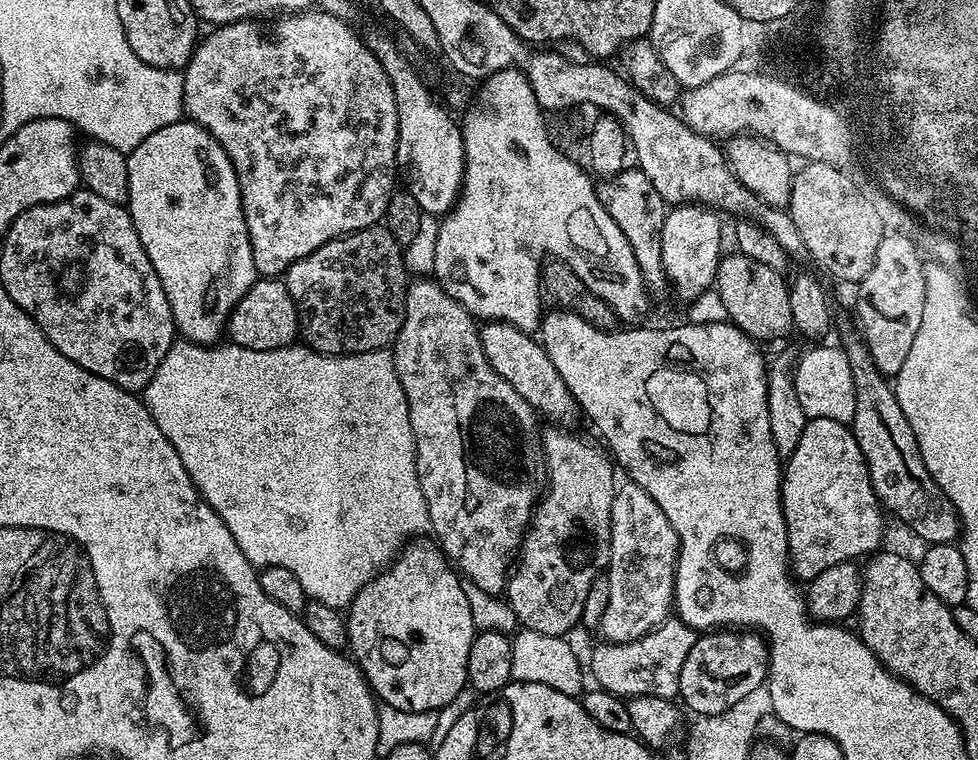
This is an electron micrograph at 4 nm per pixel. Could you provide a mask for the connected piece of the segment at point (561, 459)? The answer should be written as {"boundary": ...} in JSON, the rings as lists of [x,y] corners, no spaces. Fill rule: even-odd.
{"boundary":[[[564,426],[548,427],[552,428],[543,429],[542,432],[546,487],[532,513],[532,521],[528,523],[528,531],[520,544],[518,559],[508,577],[506,601],[521,629],[567,637],[568,631],[580,624],[582,606],[586,606],[586,593],[590,591],[593,580],[597,580],[608,567],[612,503],[616,497],[618,479],[612,473],[614,461],[611,455],[599,443],[591,444],[586,437],[572,432],[576,430]]]}

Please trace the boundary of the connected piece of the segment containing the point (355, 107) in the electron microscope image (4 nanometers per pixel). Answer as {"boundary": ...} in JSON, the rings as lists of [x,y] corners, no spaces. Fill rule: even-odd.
{"boundary":[[[323,12],[284,14],[275,21],[272,36],[267,36],[256,20],[239,20],[233,24],[213,27],[208,37],[201,39],[188,60],[184,73],[184,116],[201,124],[226,150],[234,170],[238,174],[238,186],[242,194],[242,210],[246,218],[246,230],[250,234],[250,246],[254,254],[254,266],[264,278],[283,277],[285,270],[298,258],[306,258],[318,246],[339,236],[379,225],[384,219],[388,200],[398,184],[396,167],[396,143],[398,142],[398,106],[394,102],[394,90],[386,70],[368,49],[365,37],[359,36],[351,23],[325,16]]]}

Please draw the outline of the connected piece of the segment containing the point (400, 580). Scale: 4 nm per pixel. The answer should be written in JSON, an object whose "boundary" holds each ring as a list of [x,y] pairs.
{"boundary":[[[420,538],[415,542],[405,543],[390,567],[380,572],[377,576],[373,576],[370,583],[366,586],[362,586],[360,593],[353,598],[352,603],[346,609],[348,648],[350,649],[351,659],[355,660],[357,666],[360,667],[361,672],[364,674],[364,679],[368,681],[368,687],[372,689],[377,701],[383,702],[390,707],[396,707],[400,711],[438,712],[448,702],[453,701],[468,684],[467,658],[469,657],[471,642],[478,633],[474,619],[471,617],[470,602],[467,601],[466,593],[463,590],[463,583],[457,569],[450,566],[448,557],[440,551],[435,543],[429,542],[427,544],[426,541],[427,539]]]}

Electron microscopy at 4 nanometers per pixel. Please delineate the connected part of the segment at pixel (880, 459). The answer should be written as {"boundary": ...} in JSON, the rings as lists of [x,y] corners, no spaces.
{"boundary":[[[849,320],[840,324],[839,343],[848,356],[850,374],[854,374],[856,393],[850,427],[858,442],[858,450],[862,450],[880,507],[885,513],[893,512],[918,539],[924,540],[925,545],[953,543],[962,531],[956,507],[950,498],[946,498],[938,482],[934,482],[930,470],[926,470],[922,450],[918,450],[918,438],[914,438],[914,430],[910,430],[910,422],[906,422],[906,414],[902,414],[902,406],[898,406],[895,387],[889,377],[874,366],[874,358],[868,356],[867,346],[854,331],[853,321]]]}

